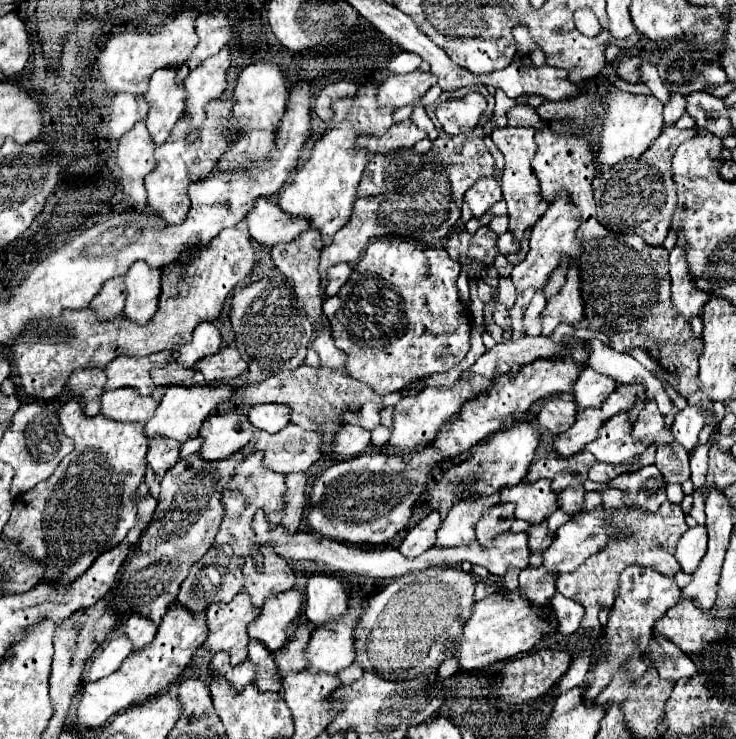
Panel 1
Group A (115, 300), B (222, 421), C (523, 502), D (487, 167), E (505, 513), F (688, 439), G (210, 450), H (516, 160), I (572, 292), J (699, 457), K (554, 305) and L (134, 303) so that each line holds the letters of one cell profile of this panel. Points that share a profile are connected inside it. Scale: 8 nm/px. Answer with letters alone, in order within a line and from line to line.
A
B G
C
D
E
F
H
I K
J
L

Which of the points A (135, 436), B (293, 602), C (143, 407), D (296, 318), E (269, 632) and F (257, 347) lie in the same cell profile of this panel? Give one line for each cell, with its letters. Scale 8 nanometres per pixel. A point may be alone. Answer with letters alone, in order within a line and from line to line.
A
B E
C
D F

